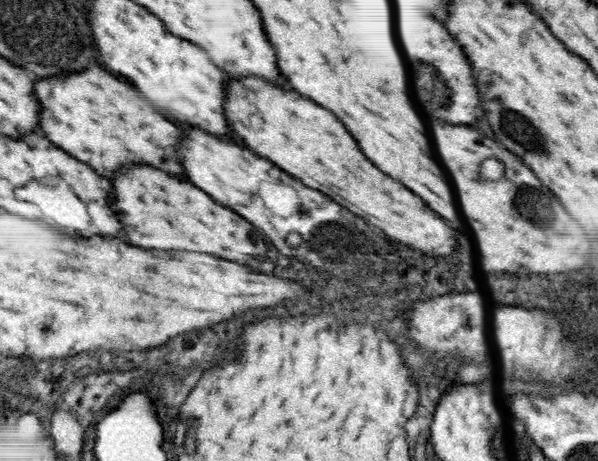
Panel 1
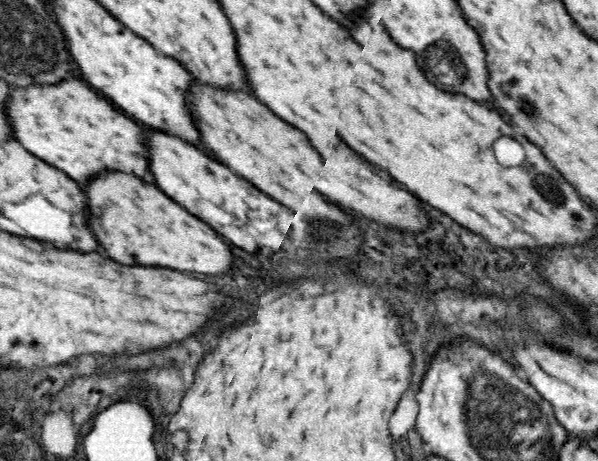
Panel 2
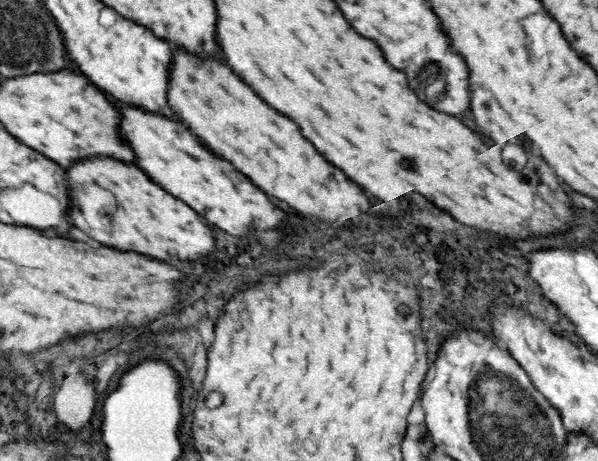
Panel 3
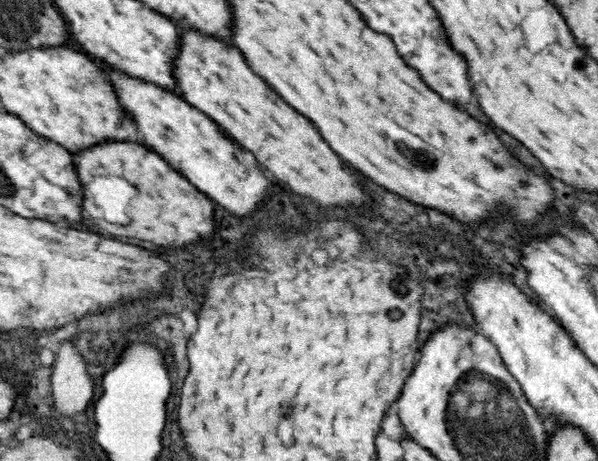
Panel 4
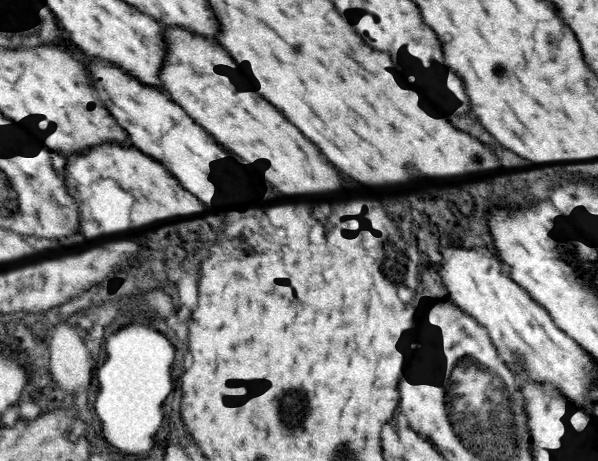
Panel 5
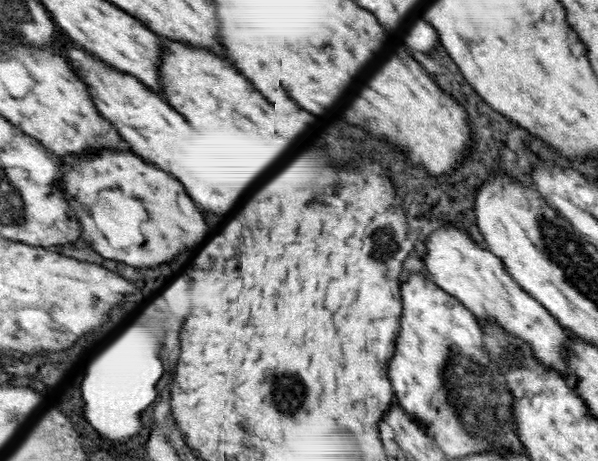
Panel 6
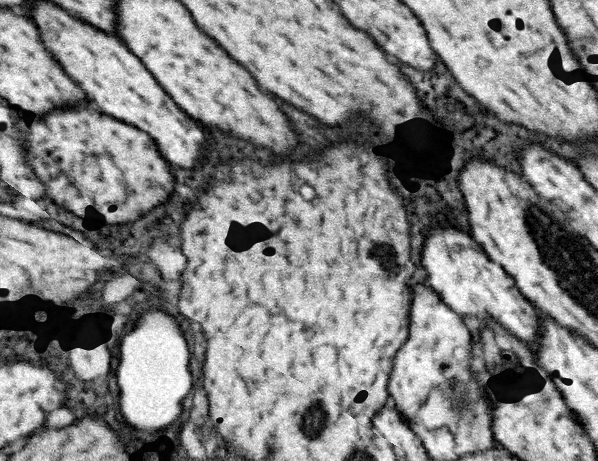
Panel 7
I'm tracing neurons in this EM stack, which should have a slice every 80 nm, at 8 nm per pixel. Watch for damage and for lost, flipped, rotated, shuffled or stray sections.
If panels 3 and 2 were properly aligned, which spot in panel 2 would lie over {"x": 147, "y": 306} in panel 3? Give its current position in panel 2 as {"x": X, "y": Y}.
{"x": 156, "y": 317}

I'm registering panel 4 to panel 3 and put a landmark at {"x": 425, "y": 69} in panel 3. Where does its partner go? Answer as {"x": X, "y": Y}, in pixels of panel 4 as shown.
{"x": 432, "y": 63}

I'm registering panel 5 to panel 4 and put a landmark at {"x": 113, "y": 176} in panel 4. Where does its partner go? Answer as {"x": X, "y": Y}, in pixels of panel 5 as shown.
{"x": 113, "y": 190}

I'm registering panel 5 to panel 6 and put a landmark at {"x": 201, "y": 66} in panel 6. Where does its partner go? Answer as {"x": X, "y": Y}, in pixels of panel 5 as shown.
{"x": 182, "y": 37}

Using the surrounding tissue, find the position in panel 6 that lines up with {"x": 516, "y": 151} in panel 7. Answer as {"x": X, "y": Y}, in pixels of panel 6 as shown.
{"x": 517, "y": 143}

